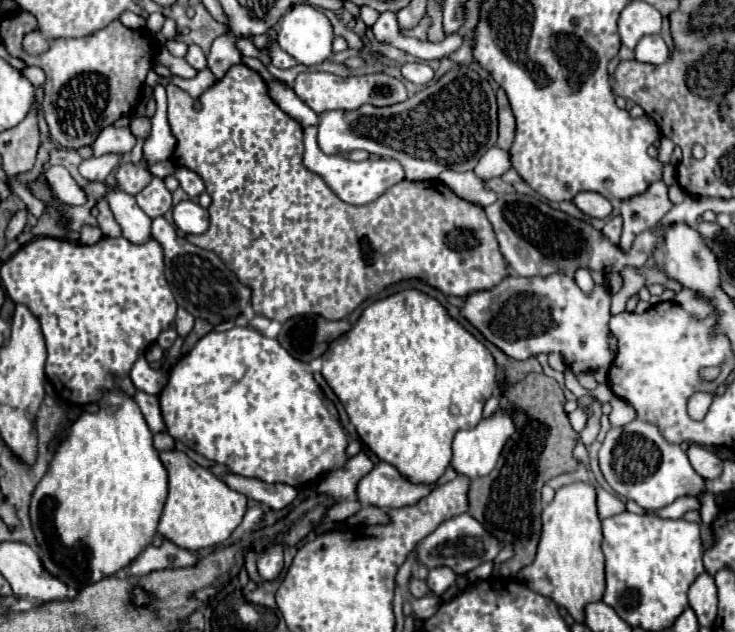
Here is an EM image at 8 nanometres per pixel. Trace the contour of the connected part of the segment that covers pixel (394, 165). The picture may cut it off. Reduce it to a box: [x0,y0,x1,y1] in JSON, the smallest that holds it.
[304,126,404,204]

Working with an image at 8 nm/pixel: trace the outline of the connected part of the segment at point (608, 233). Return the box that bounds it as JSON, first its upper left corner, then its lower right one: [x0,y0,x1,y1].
[602,216,622,244]

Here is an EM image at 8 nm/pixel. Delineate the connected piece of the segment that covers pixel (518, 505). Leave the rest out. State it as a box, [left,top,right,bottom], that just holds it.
[468,374,578,578]

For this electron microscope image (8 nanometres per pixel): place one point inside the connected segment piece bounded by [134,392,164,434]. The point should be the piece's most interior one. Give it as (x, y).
(148, 404)

